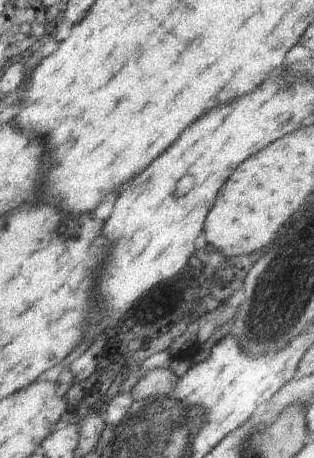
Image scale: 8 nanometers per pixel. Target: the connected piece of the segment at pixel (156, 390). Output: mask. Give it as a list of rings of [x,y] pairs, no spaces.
[[[156,368],[145,371],[131,389],[134,402],[144,398],[155,398],[171,392],[178,383],[179,377],[170,368]]]

